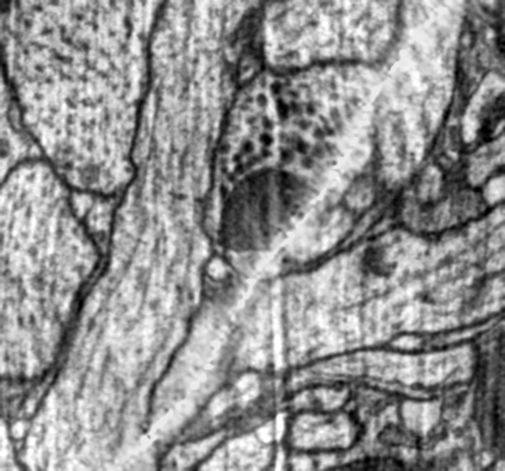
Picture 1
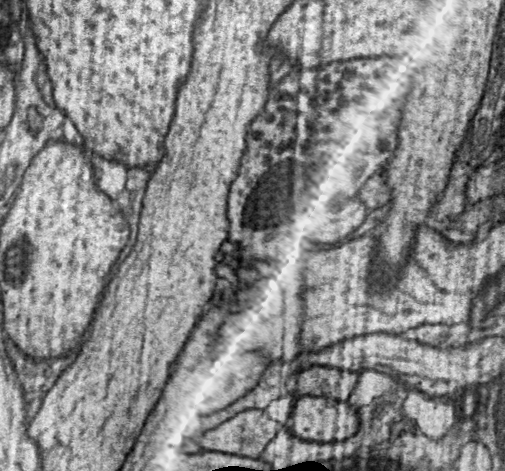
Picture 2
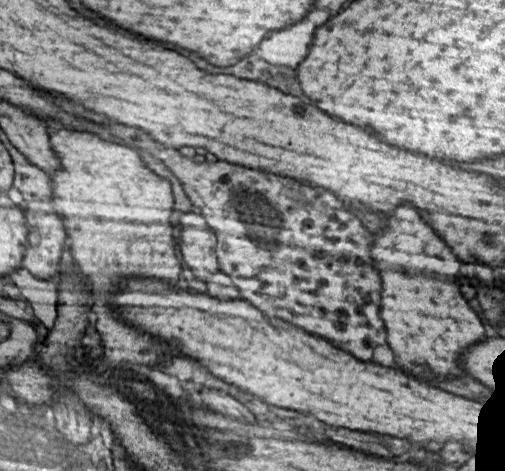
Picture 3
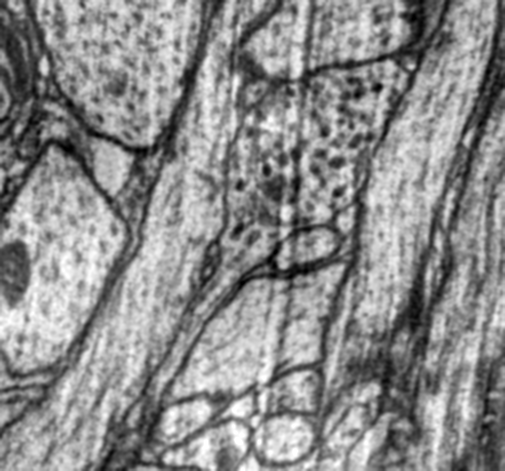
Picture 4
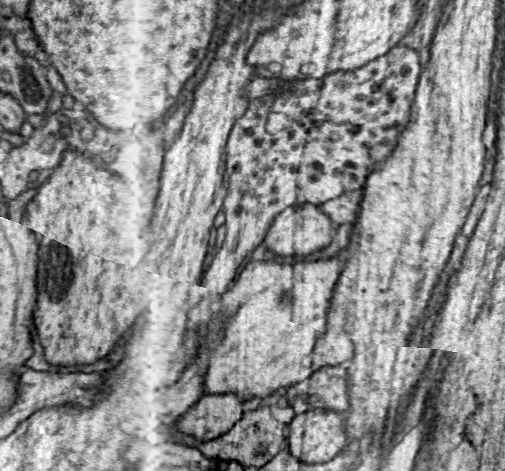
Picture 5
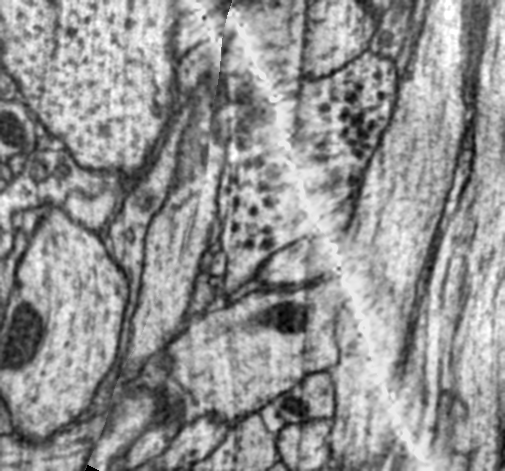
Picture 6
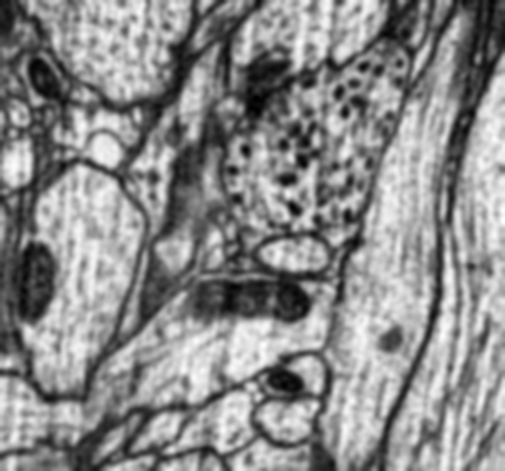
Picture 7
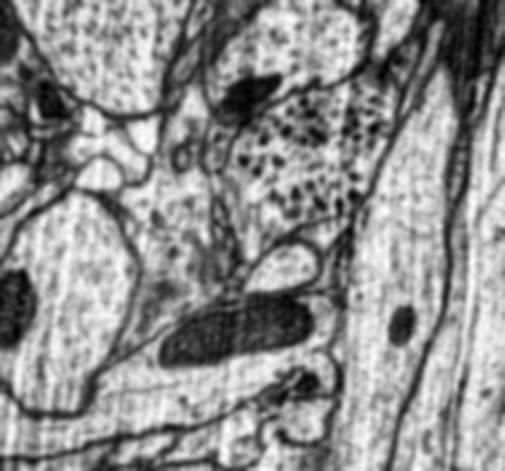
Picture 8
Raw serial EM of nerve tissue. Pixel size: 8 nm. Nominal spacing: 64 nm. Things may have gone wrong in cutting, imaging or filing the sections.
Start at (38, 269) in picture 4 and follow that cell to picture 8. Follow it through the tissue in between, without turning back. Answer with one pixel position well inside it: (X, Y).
(63, 294)

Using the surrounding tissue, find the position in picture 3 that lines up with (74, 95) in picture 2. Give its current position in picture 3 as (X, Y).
(362, 18)

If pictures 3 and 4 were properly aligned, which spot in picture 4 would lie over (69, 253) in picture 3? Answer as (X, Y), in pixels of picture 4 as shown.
(312, 365)

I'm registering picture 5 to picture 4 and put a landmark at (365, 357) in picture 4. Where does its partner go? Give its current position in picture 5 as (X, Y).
(403, 359)

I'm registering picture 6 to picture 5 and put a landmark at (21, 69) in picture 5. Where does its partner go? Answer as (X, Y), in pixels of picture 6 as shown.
(0, 108)

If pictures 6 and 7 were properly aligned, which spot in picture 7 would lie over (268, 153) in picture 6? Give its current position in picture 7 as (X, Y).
(277, 139)

